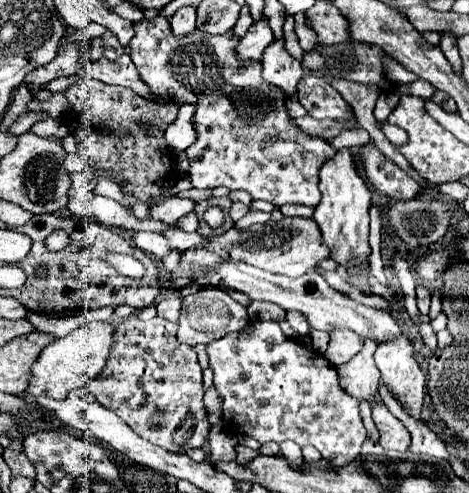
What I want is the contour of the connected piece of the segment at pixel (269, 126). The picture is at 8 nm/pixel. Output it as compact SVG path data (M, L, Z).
M156 16L136 22L134 32L136 34L130 40L130 58L142 82L150 88L152 96L162 98L162 102L174 102L178 106L196 106L196 142L186 148L186 158L190 164L188 180L192 182L192 188L224 186L228 190L244 190L252 198L260 198L276 206L288 202L308 206L318 204L318 166L322 166L326 158L332 158L334 148L324 138L310 136L294 124L286 110L288 96L284 94L284 90L278 90L278 86L264 80L260 62L242 60L238 56L236 46L240 38L232 30L218 36L194 30L192 34L184 36L184 40L178 40L170 30L168 18Z

